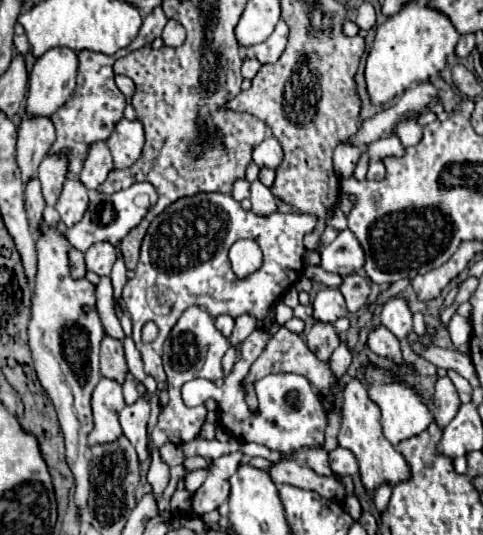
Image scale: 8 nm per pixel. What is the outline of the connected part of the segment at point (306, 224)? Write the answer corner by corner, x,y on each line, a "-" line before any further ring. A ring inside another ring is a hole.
198,193
178,199
152,221
142,241
136,277
124,285
122,301
132,319
132,339
142,353
144,373
156,379
158,391
162,391
166,383
162,345
180,315
192,305
204,307
214,319
218,315
236,319
248,313
256,319
256,327
262,329
268,321
268,311
282,299
282,293
300,279
306,251
302,239
314,225
316,217
304,213
272,213
268,217
258,217
252,211
244,211
232,195
224,193
-
240,239
252,239
264,249
264,265
242,281
234,277
228,259
228,249
-
146,321
154,321
160,329
158,339
150,345
144,345
140,339

